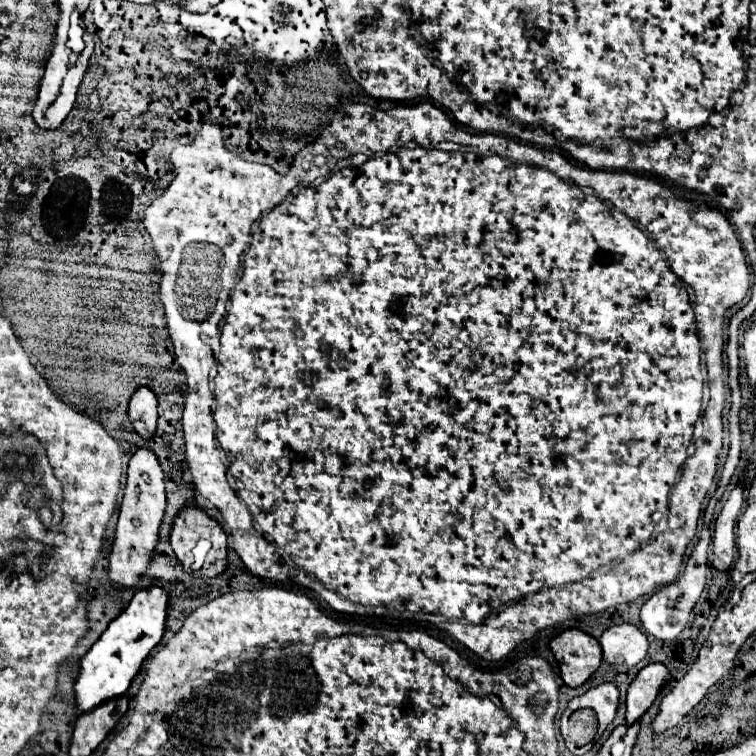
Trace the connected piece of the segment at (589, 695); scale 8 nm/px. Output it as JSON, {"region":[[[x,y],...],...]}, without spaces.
{"region":[[[607,681],[607,683],[597,685],[595,689],[589,689],[587,693],[583,693],[579,697],[573,697],[569,703],[569,711],[565,711],[561,717],[561,723],[565,723],[573,711],[577,711],[581,707],[591,707],[599,717],[599,733],[603,733],[605,727],[613,721],[617,705],[619,705],[617,685]]]}

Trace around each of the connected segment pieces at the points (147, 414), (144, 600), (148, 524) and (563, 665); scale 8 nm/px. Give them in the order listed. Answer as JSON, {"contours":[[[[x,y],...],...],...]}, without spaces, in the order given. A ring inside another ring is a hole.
{"contours":[[[[139,387],[129,403],[129,421],[135,431],[149,439],[157,427],[157,397],[153,389]]],[[[153,581],[147,589],[139,589],[129,605],[109,623],[91,651],[81,659],[81,675],[77,677],[77,707],[79,713],[97,707],[99,703],[123,695],[133,677],[141,671],[149,653],[161,643],[167,627],[167,609],[171,593]]],[[[139,447],[129,461],[127,485],[125,485],[123,503],[119,509],[117,533],[113,541],[113,551],[109,555],[111,583],[119,587],[135,587],[137,577],[147,571],[151,555],[155,553],[163,513],[165,513],[165,483],[163,483],[163,469],[161,469],[159,457],[151,449]],[[135,519],[139,521],[139,525],[133,523]]],[[[565,629],[551,641],[551,651],[559,663],[561,679],[569,687],[583,685],[601,665],[599,641],[581,629]]]]}

